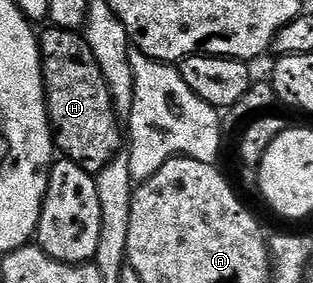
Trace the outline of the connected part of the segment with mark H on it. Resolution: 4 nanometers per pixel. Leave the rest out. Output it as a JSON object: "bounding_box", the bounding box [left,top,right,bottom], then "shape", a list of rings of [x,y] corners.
{"bounding_box":[38,26,125,174],"shape":[[[47,26],[44,32],[40,31],[38,38],[43,58],[43,97],[47,100],[47,120],[51,124],[51,139],[55,142],[58,155],[72,160],[81,166],[81,170],[92,174],[105,170],[105,166],[109,166],[109,162],[120,155],[125,140],[121,135],[121,117],[115,112],[105,74],[101,74],[101,66],[97,66],[97,58],[93,58],[89,42],[79,32],[54,26]]]}

